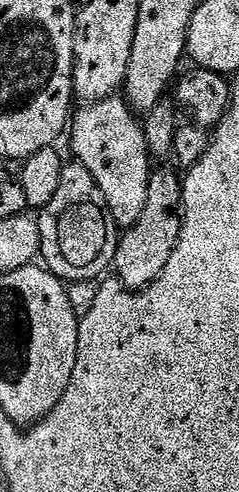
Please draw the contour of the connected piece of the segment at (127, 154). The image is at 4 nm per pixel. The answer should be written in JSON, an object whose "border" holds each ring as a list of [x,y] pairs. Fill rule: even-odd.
{"border":[[[118,95],[107,101],[83,104],[81,108],[79,113],[77,110],[73,114],[68,125],[68,138],[74,148],[73,160],[88,167],[88,175],[96,179],[119,230],[131,229],[140,215],[144,215],[152,172],[152,158],[142,130],[142,121],[130,104]]]}

